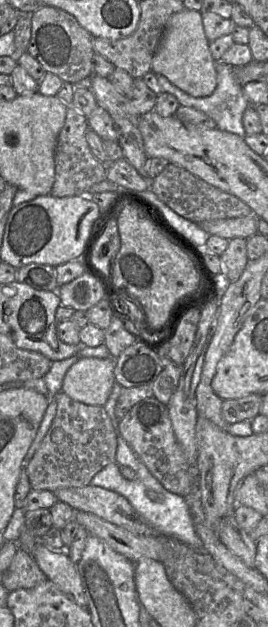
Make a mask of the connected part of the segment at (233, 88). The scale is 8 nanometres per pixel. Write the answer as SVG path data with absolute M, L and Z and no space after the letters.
M222 62L215 63L217 70L217 86L214 92L207 97L193 97L183 92L176 86L174 86L166 77L162 75L156 75L159 86L162 92L172 94L178 100L180 106L191 107L204 112L215 123L216 128L222 131L227 131L236 134L241 137L245 137L245 130L243 127L243 114L250 106L248 99L246 98L241 86L236 81L234 76L235 67Z

